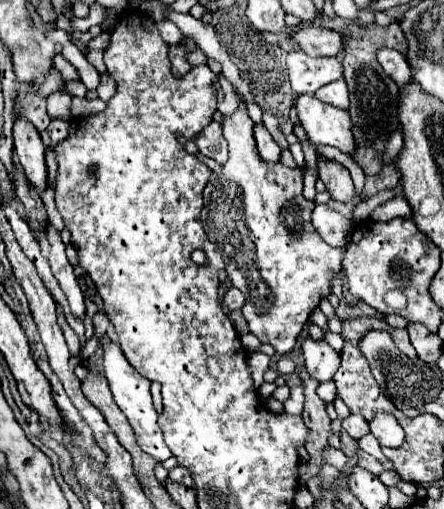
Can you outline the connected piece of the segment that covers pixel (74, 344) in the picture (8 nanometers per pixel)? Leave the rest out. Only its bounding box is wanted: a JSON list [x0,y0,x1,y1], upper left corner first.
[56,303,80,357]

